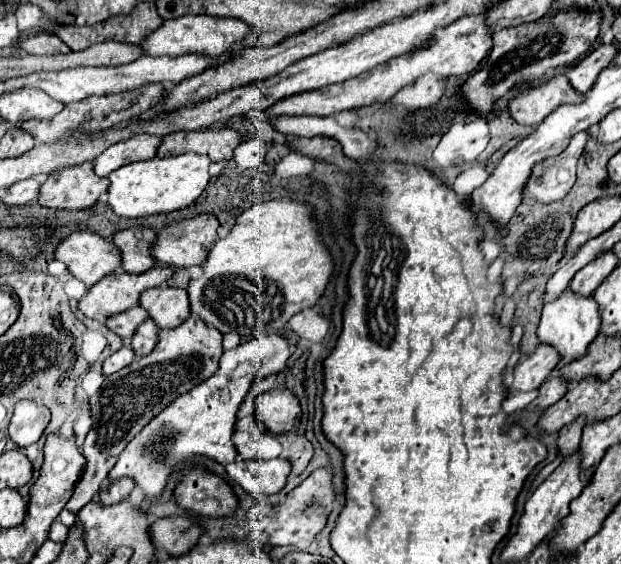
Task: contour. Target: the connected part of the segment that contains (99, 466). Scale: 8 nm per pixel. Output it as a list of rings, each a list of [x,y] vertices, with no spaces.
[[[193,315],[177,329],[159,329],[159,341],[149,355],[139,357],[125,369],[105,377],[101,389],[89,399],[93,425],[85,443],[81,445],[81,451],[87,459],[87,469],[81,481],[75,485],[73,497],[65,505],[67,511],[77,515],[77,511],[97,495],[121,451],[145,427],[145,423],[157,417],[185,391],[191,391],[195,385],[203,383],[217,371],[217,361],[223,355],[221,339],[223,335],[219,331],[205,327],[205,321]]]

